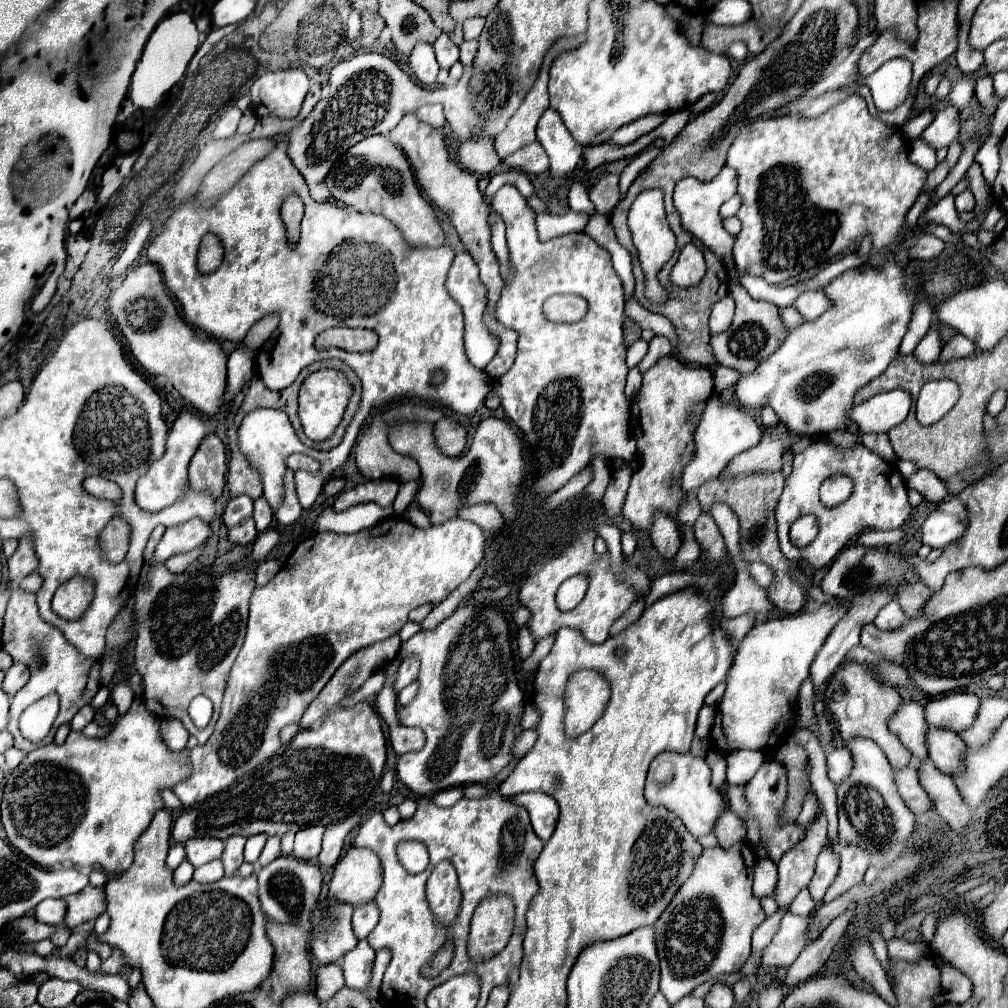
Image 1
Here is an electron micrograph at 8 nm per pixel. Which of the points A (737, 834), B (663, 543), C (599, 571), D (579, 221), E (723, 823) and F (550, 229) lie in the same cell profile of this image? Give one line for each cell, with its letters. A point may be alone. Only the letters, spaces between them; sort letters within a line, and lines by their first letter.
A E
B
C
D F

